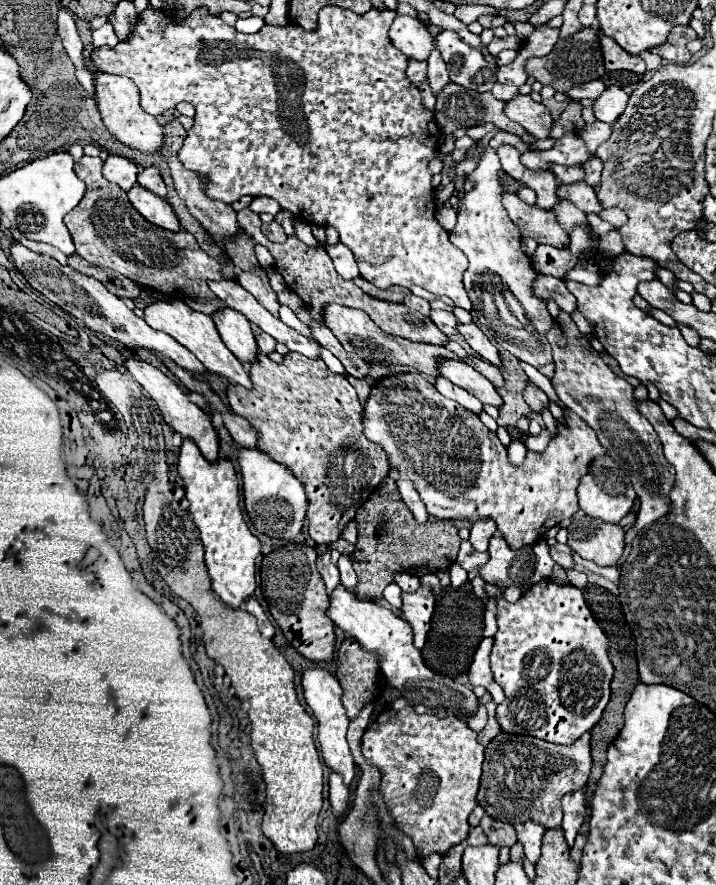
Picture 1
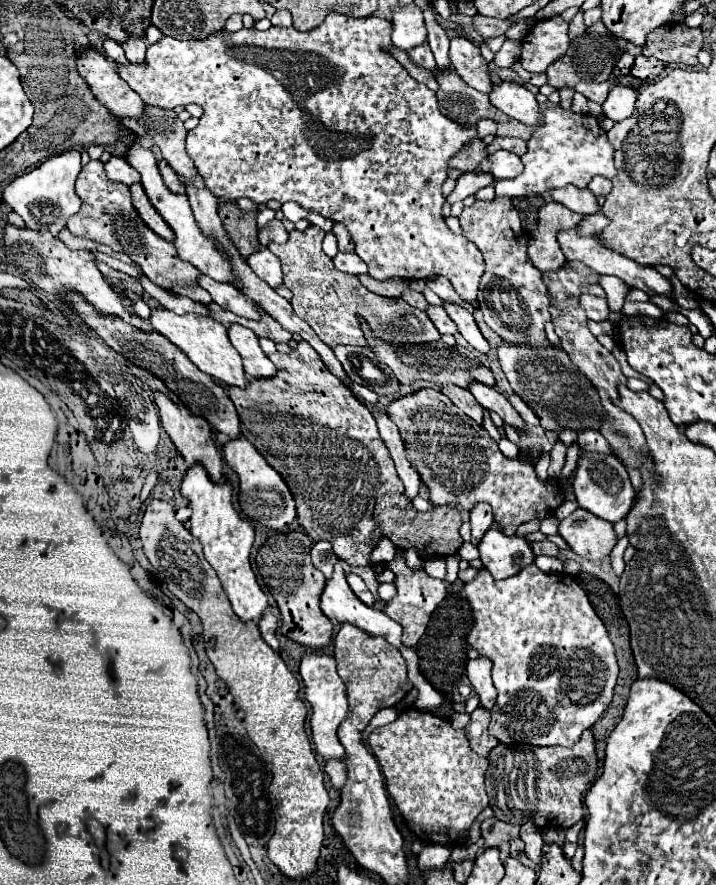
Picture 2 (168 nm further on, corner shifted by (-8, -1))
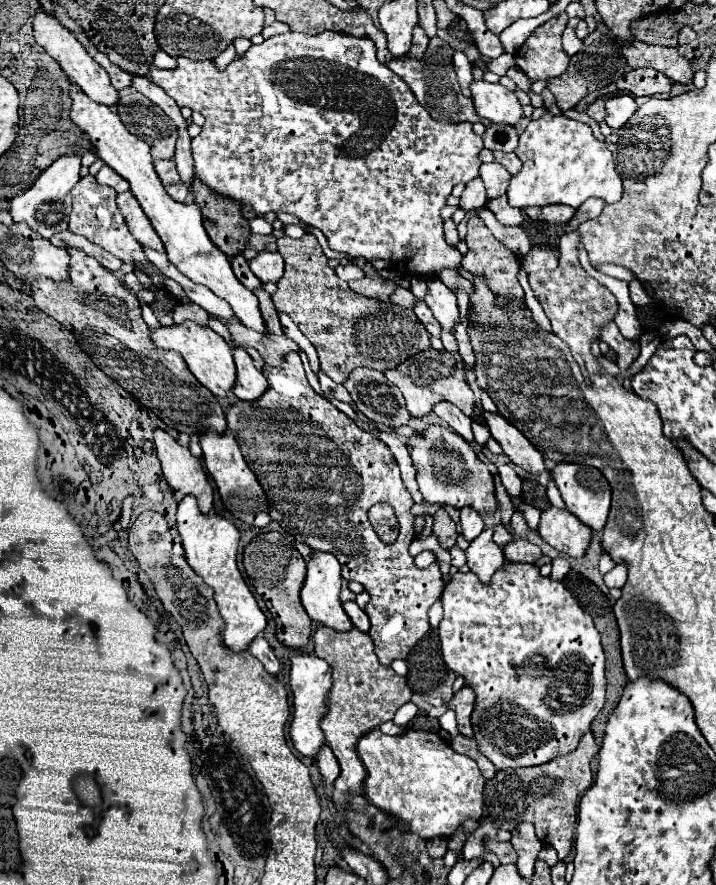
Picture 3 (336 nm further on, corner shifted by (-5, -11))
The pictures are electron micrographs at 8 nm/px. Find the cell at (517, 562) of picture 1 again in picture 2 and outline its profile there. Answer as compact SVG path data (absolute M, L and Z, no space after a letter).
M490 529L486 537L482 537L478 551L480 561L494 579L512 577L514 573L534 563L534 553L526 539L506 537L498 529Z

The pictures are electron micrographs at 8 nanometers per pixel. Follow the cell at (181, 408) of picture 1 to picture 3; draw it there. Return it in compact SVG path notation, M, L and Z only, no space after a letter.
M155 429L155 453L161 461L163 479L173 493L197 497L201 513L209 513L213 507L213 487L207 479L201 459L193 457L187 447L181 447L167 431Z

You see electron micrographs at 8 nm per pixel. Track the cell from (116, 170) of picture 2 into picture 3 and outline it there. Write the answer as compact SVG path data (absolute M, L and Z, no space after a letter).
M103 165L103 167L101 167L101 171L95 175L95 179L97 179L97 183L101 183L101 185L113 187L113 189L115 189L115 193L129 191L129 183L127 183L121 175L117 175L111 167L107 167L107 165Z

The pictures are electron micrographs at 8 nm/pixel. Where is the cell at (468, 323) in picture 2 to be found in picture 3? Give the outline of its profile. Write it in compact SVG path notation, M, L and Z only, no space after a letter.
M427 275L427 295L425 295L425 303L427 307L433 311L435 319L441 323L443 329L453 331L453 325L459 321L459 309L457 309L457 299L451 293L449 287L445 287L441 283L441 279L437 275Z

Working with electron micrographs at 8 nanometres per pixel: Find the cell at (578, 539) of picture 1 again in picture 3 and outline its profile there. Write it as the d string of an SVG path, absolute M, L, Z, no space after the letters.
M547 507L541 511L537 533L561 555L569 557L583 557L583 551L587 551L587 543L591 541L591 529L567 509L557 507Z

